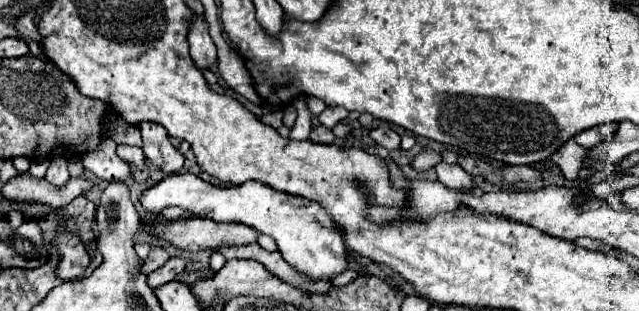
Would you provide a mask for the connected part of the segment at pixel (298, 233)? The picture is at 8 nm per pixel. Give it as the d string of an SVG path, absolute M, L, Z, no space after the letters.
M190 173L168 175L160 183L142 191L140 205L150 215L160 215L166 207L180 207L204 219L246 223L260 233L270 235L276 241L284 261L288 261L296 271L308 275L312 281L330 281L332 277L344 273L350 263L346 235L332 223L330 217L326 217L328 213L324 213L318 203L270 189L258 181L238 187L216 187Z

